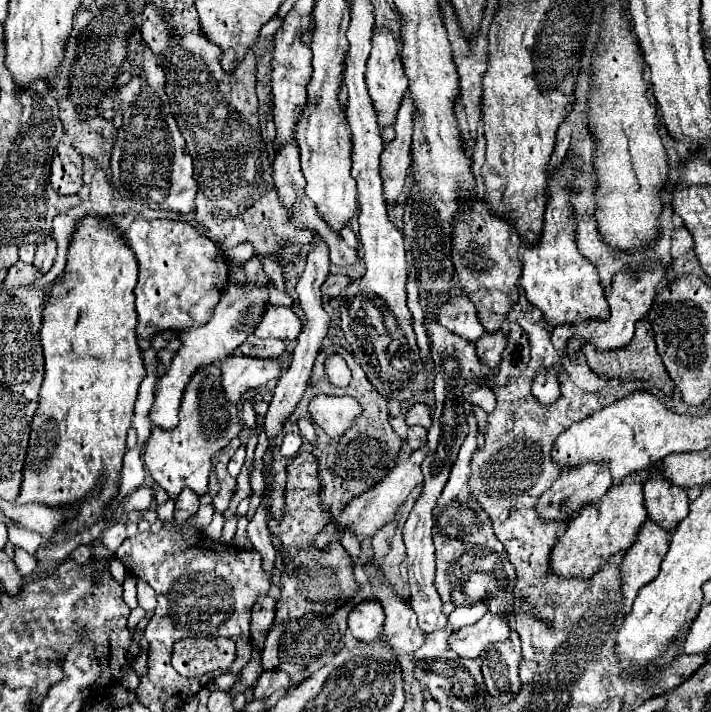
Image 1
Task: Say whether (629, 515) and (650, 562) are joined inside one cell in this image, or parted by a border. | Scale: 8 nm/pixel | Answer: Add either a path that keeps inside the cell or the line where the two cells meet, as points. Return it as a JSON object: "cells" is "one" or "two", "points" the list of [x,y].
{"cells":"two","points":[[622,555],[628,552],[628,549],[636,542],[638,533],[647,520]]}

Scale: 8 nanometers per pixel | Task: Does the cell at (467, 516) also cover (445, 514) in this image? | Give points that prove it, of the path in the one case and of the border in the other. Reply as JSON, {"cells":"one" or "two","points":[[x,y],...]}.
{"cells":"one","points":[[456,515]]}

